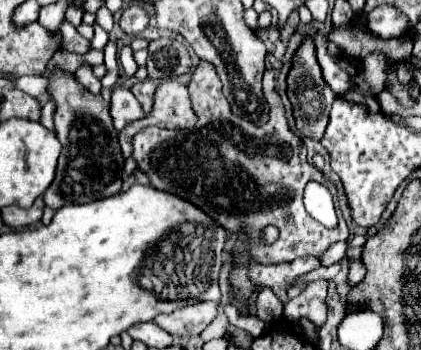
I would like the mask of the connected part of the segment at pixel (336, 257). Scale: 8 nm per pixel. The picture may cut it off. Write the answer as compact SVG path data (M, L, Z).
M336 241L336 243L332 243L326 251L322 251L322 253L318 255L322 267L330 267L330 265L338 263L338 261L344 257L346 249L348 249L348 243L346 243L346 241Z

